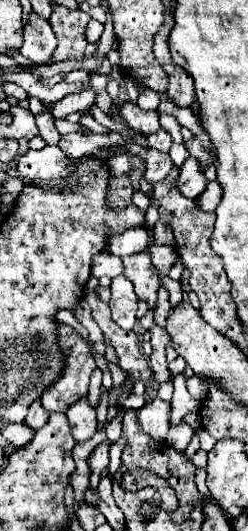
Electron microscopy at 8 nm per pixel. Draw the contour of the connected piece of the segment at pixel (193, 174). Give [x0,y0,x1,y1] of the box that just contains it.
[178,157,206,199]

